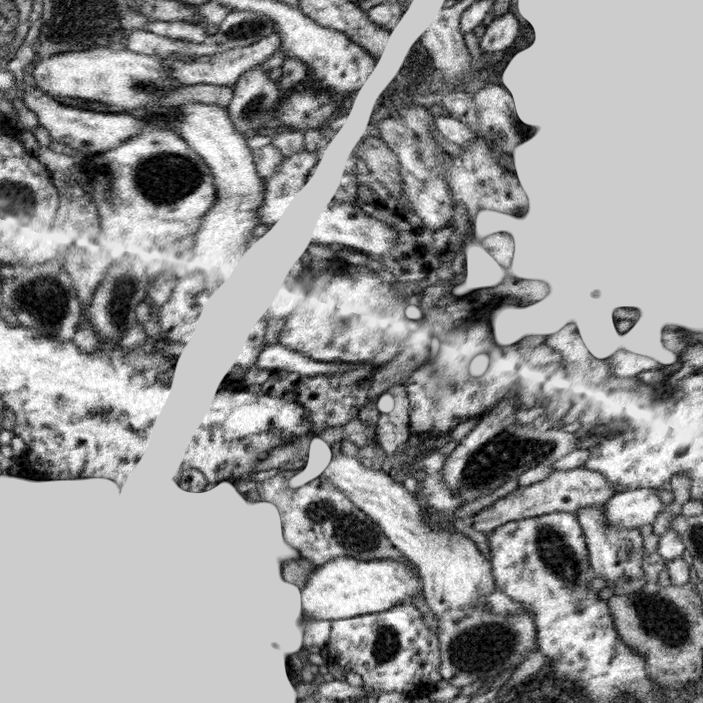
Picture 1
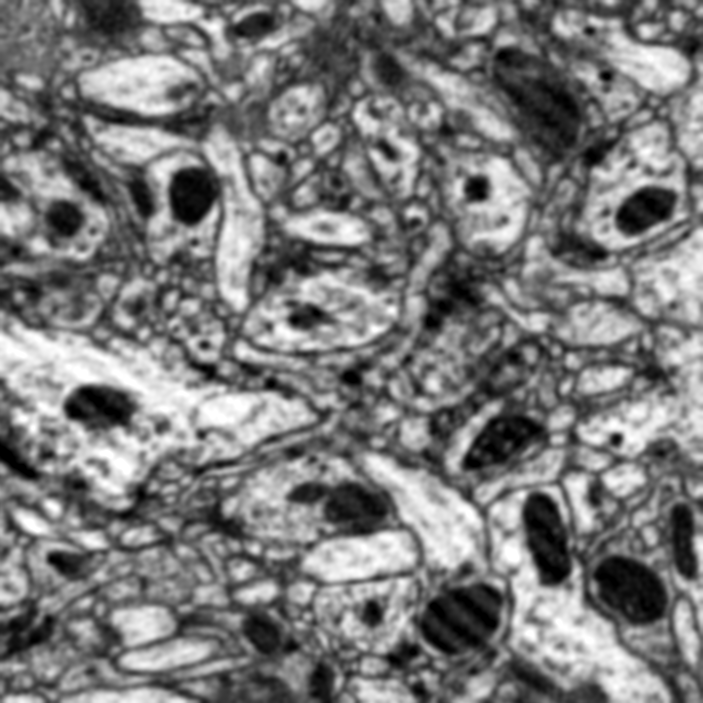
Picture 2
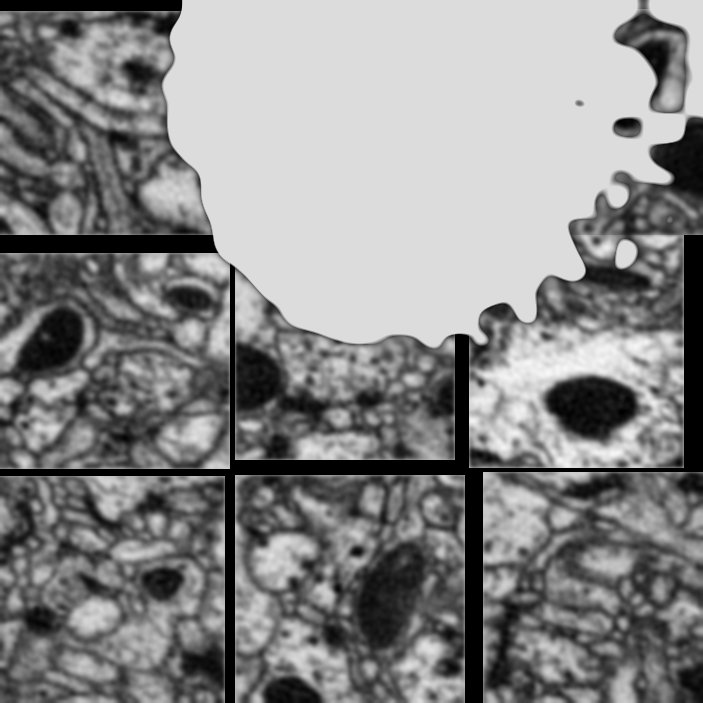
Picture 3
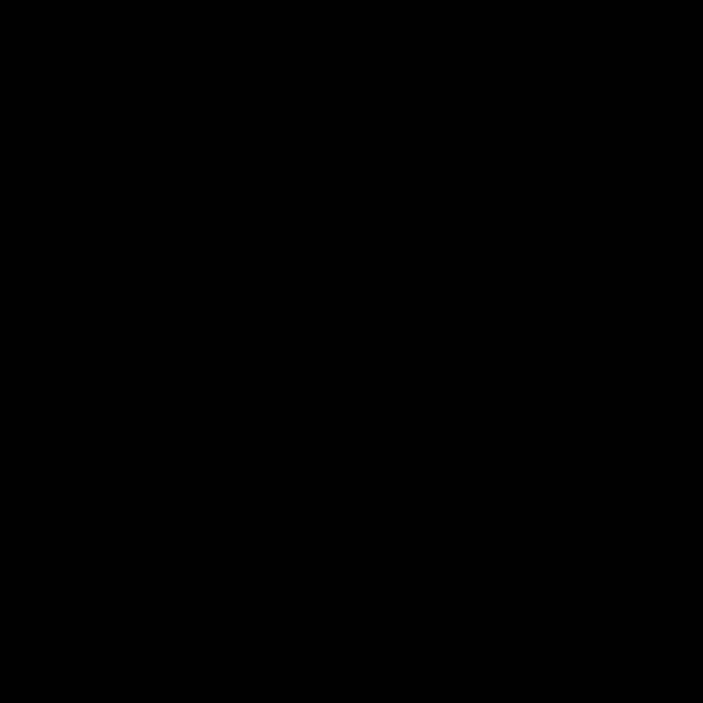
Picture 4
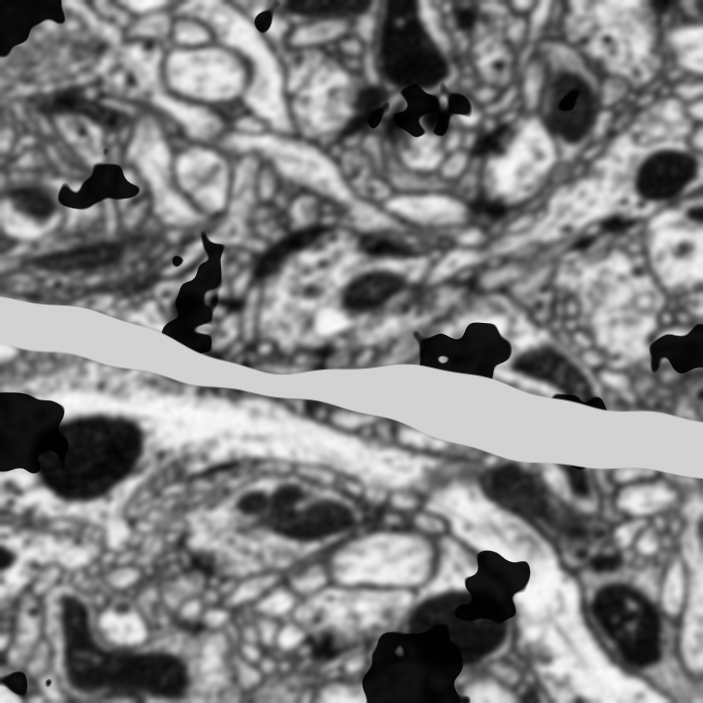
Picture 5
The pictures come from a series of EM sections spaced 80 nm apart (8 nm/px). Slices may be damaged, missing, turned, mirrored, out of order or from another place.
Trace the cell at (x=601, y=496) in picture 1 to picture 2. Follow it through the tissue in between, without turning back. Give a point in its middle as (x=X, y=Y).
(x=547, y=467)

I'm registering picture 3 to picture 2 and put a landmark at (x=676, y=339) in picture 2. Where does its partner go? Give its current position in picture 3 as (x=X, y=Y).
(x=497, y=574)

